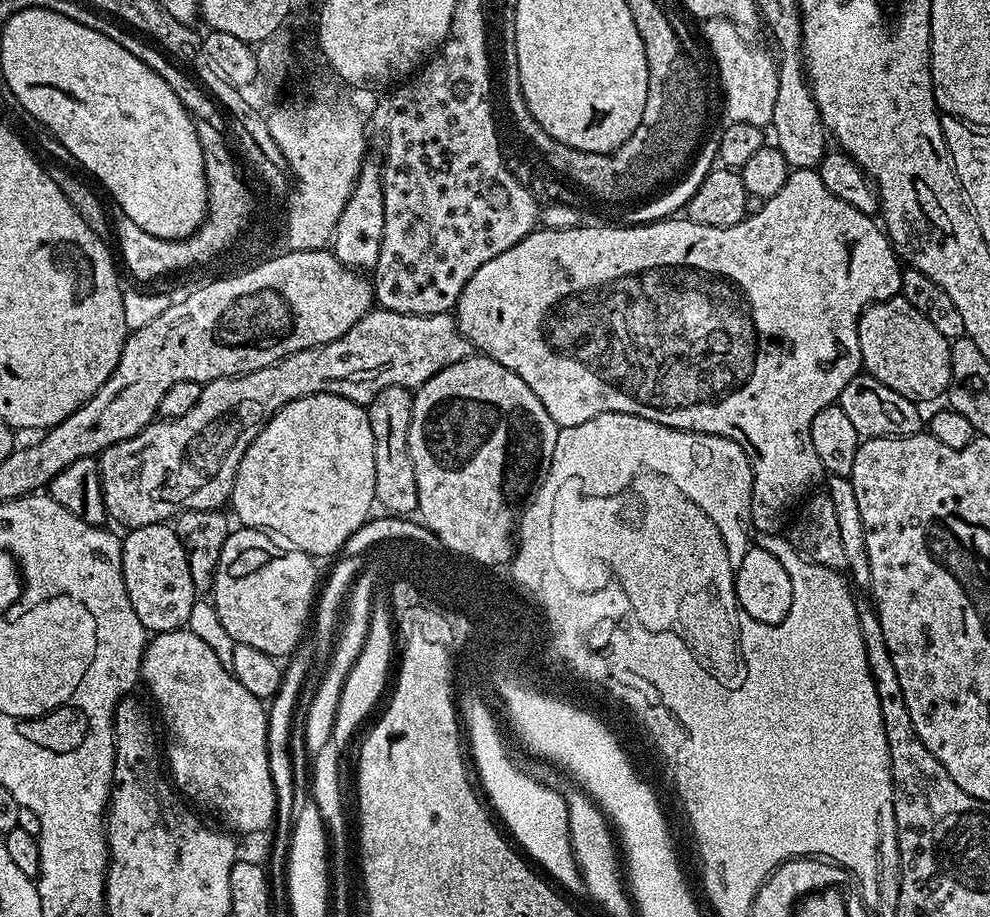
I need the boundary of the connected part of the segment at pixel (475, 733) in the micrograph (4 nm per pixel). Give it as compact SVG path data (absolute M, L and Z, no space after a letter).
M468 692L465 694L464 705L461 703L458 708L458 716L462 721L463 731L466 733L467 747L468 744L472 747L470 760L471 763L472 760L476 763L476 772L480 775L481 785L479 784L479 787L482 789L482 792L482 787L484 787L485 793L483 792L483 795L486 797L486 800L486 795L488 795L489 801L487 800L487 803L490 805L491 811L498 817L498 820L498 815L500 815L501 821L499 820L499 823L507 829L510 836L510 831L512 831L513 837L511 836L511 839L561 889L569 888L572 892L583 893L585 886L580 869L576 867L576 862L572 858L571 845L567 842L568 811L566 810L566 802L563 795L559 791L555 792L554 789L547 788L542 781L535 780L532 776L527 776L508 757L508 752L504 749L504 740L500 737L500 728L496 725L496 720L492 717L492 712L488 709L487 702L478 693Z

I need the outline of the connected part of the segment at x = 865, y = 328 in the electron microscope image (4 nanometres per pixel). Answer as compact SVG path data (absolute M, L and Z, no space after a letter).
M897 294L881 298L864 309L858 326L858 346L863 371L878 378L878 382L886 382L890 390L898 390L898 394L920 402L947 393L948 383L952 381L952 345L934 330L926 317L910 306L910 302L906 302L904 296Z

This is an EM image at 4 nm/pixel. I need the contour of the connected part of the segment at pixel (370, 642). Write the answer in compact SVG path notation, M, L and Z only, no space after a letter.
M373 603L365 645L362 646L361 653L342 686L331 734L331 740L336 746L351 738L352 731L360 724L360 719L379 702L380 695L384 692L384 683L388 680L388 663L392 660L392 630L394 631L394 624L390 619L389 605Z

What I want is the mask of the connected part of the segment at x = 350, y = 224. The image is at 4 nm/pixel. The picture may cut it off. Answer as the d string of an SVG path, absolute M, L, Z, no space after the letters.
M367 159L361 163L356 175L352 194L347 200L336 231L332 238L332 250L344 263L356 268L376 268L380 257L380 240L385 228L385 194L383 184L383 169L381 163Z

